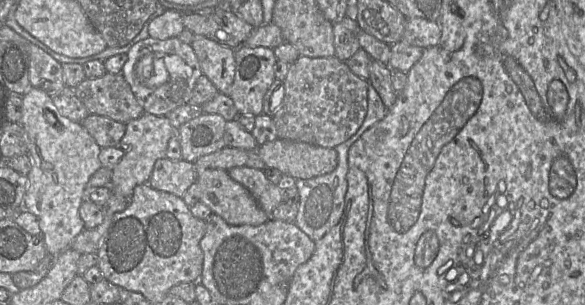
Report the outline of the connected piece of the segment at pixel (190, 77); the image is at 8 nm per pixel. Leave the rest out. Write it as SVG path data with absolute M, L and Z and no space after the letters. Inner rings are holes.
M148 37L135 43L126 55L121 74L145 113L167 117L174 109L189 103L195 83L202 75L191 45L178 37L165 40Z

